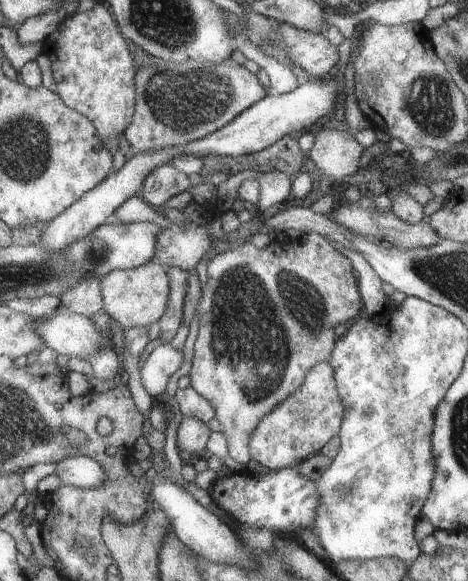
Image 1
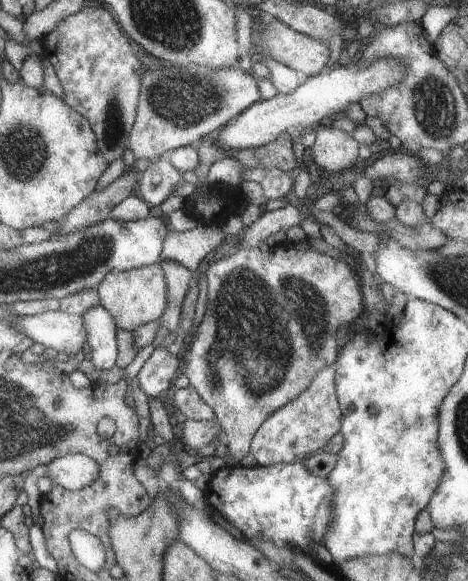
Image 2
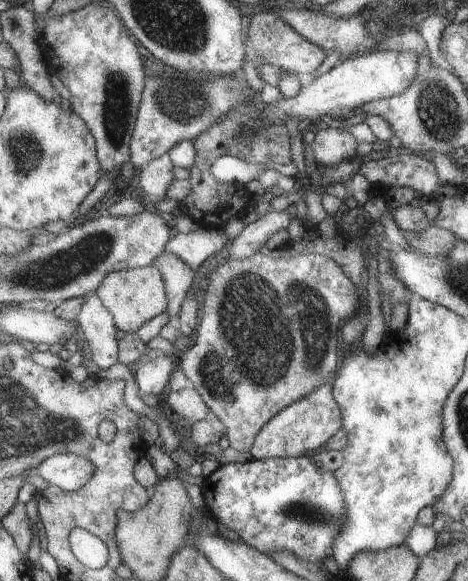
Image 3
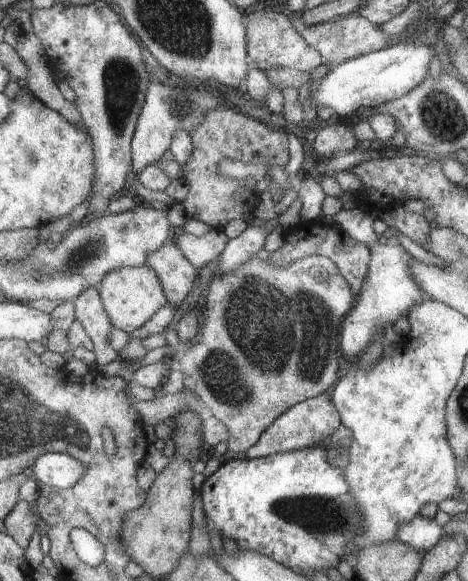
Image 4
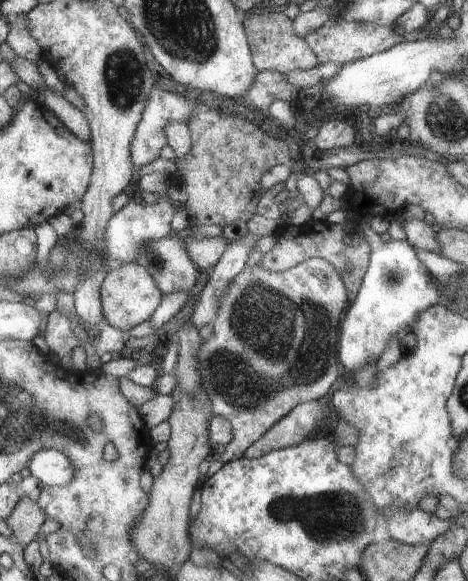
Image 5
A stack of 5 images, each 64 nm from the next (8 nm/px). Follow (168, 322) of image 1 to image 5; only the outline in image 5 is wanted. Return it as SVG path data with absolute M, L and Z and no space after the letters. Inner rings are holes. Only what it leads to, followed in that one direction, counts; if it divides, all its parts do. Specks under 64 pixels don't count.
M176 233L142 244L136 264L145 266L153 274L162 294L188 292L198 278L184 240L178 240Z

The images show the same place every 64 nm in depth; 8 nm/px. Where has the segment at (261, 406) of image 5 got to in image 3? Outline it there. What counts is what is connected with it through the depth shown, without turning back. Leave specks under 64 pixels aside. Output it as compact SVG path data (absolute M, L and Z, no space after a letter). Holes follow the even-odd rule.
M258 251L244 260L226 260L222 266L218 266L216 270L212 271L204 299L204 307L200 310L196 342L174 357L177 368L180 368L185 374L189 386L196 389L198 394L201 394L203 402L209 408L209 414L219 418L224 424L229 446L234 450L240 450L240 452L248 452L253 448L254 441L257 440L257 434L265 428L268 421L272 420L276 414L281 413L282 410L293 405L294 402L310 396L314 390L318 390L318 386L322 386L324 382L328 382L330 378L336 376L338 362L340 362L340 356L342 356L340 342L338 342L340 324L344 320L348 320L352 314L356 314L358 306L360 306L353 279L342 270L341 266L338 266L337 262L334 262L334 259L315 254L298 254L298 256L284 258L284 256L276 256L277 252L262 254Z

